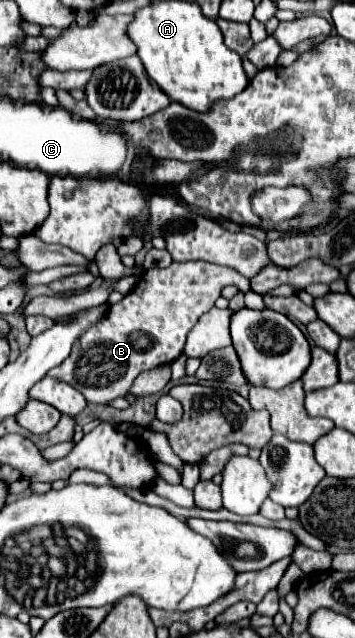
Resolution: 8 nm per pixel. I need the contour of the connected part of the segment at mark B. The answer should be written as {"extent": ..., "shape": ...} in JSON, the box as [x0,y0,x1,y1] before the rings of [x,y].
{"extent":[48,260,250,404],"shape":[[[200,260],[172,262],[168,268],[146,270],[134,290],[118,304],[112,304],[106,316],[78,338],[68,360],[48,374],[68,382],[94,404],[108,404],[114,398],[126,396],[140,372],[170,364],[182,354],[186,334],[214,306],[222,288],[228,284],[242,290],[250,288],[248,278],[236,270]]]}

